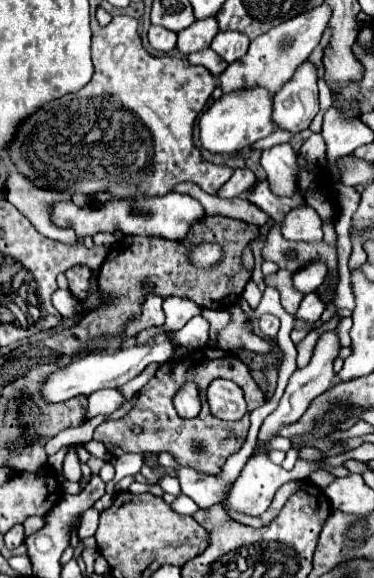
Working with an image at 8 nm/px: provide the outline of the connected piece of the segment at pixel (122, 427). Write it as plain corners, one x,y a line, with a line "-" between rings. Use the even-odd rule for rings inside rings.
202,347
202,349
188,351
186,355
172,359
168,363
162,363
156,369
154,377
138,391
132,411
118,421
106,419
100,427
96,427
94,439
104,443
112,457
120,457
124,453
144,453
144,455
170,453
176,459
176,463
182,467
192,467
196,471
216,475
220,473
228,455
236,453
244,445
248,429
250,429
250,413
260,405
264,405
264,395
254,383
248,367
242,361
234,353
214,349
214,347
-
216,377
226,377
234,383
242,383
248,413
240,421
222,421
210,413
210,407
206,403
206,389
-
184,381
196,381
200,387
202,411
194,419
180,419
172,405
172,397
176,395
176,383
184,383
-
132,425
140,425
144,433
140,435
132,433

